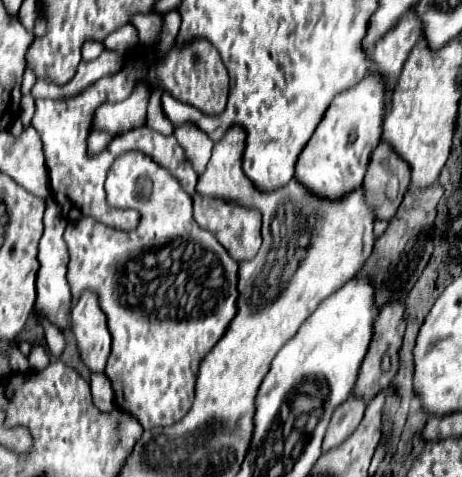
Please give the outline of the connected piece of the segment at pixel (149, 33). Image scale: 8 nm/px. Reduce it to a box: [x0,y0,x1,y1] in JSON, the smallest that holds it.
[129,13,161,47]

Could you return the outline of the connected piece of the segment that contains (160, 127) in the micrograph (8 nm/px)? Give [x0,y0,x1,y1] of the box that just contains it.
[147,87,175,135]

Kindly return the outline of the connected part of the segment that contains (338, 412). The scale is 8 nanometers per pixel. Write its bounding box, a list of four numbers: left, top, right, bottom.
[323,395,365,451]

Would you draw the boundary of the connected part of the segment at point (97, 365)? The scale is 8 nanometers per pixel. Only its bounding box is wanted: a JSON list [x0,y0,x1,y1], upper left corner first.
[71,293,111,373]

